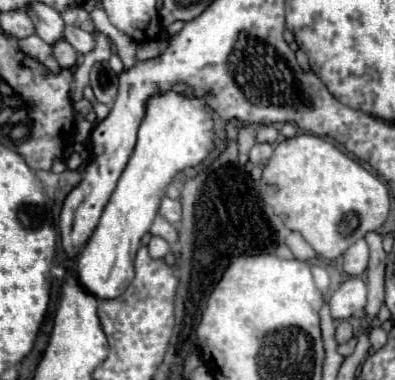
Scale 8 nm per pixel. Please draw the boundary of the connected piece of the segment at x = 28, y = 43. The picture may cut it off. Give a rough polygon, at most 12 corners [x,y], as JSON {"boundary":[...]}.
{"boundary":[[37,34],[19,42],[25,54],[57,72],[51,46]]}

